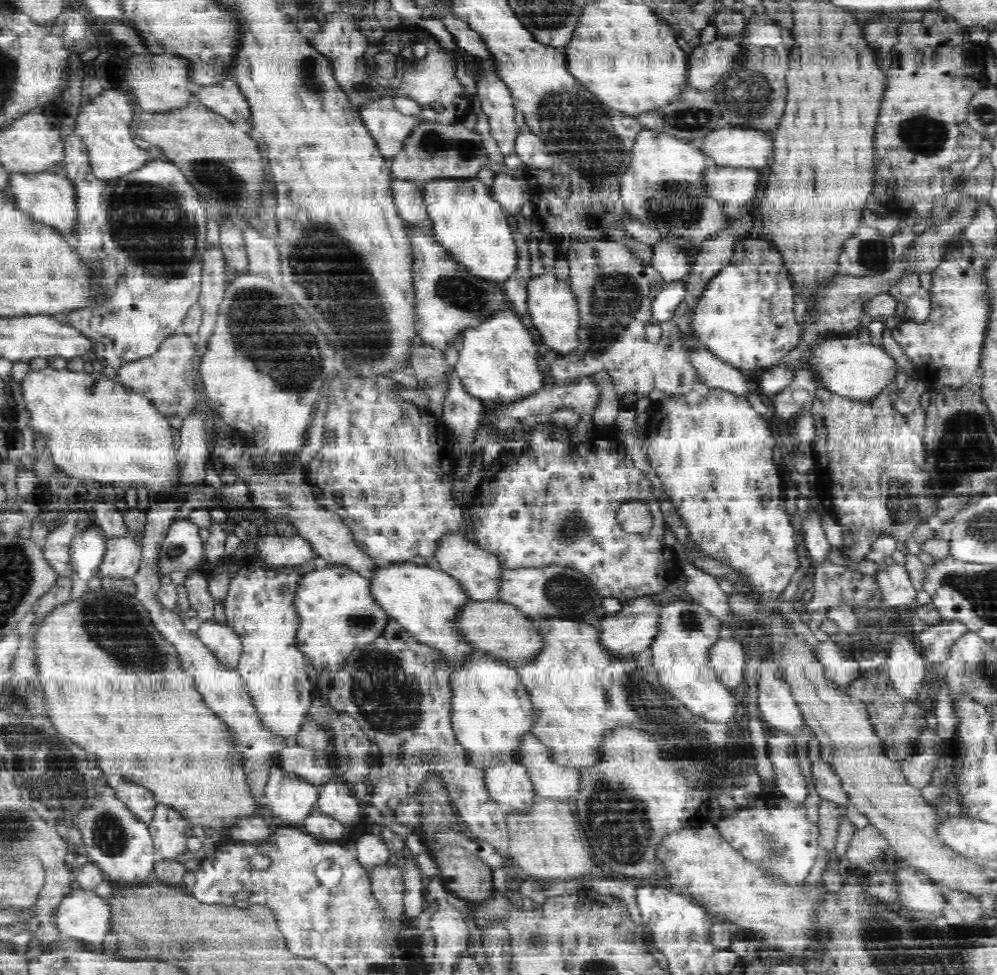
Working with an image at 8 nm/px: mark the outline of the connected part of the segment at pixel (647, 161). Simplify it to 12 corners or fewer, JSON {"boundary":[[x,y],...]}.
{"boundary":[[636,138],[626,210],[672,240],[730,228],[702,143]]}

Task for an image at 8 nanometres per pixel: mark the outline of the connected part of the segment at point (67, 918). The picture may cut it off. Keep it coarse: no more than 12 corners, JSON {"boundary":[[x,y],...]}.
{"boundary":[[72,890],[58,907],[64,936],[102,950],[111,905],[93,890]]}

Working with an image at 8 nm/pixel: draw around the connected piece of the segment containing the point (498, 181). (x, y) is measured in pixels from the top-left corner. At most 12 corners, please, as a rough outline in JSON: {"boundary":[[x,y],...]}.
{"boundary":[[494,172],[494,199],[511,217],[531,200],[525,178]]}

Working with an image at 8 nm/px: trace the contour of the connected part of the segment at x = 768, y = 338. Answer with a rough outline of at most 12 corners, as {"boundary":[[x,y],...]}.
{"boundary":[[741,240],[691,326],[722,360],[771,368],[800,340],[778,250]]}

